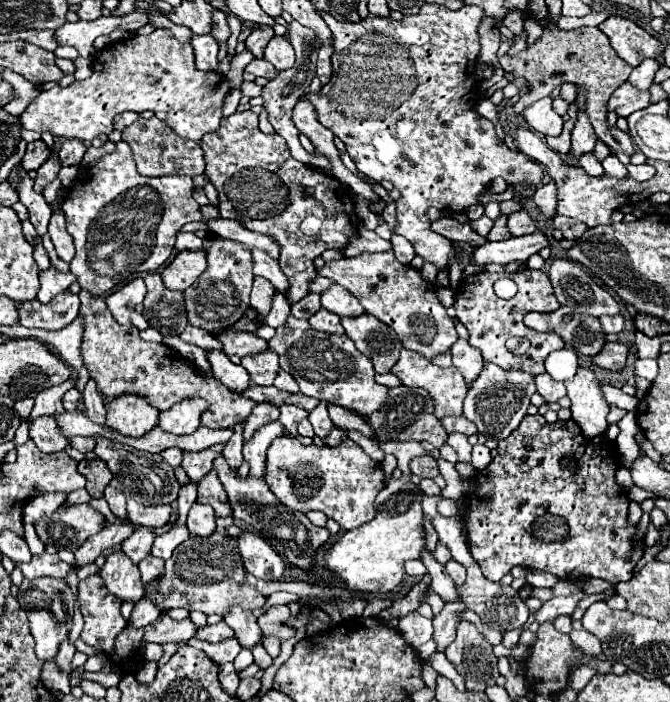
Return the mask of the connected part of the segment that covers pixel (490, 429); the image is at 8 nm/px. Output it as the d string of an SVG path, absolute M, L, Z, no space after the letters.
M485 362L477 380L473 380L473 384L469 384L463 416L469 418L471 422L475 422L479 432L485 434L487 438L503 440L521 424L521 420L525 418L527 408L531 404L531 396L535 392L537 392L537 388L535 388L535 380L531 374L521 372L521 370L503 370L497 364Z

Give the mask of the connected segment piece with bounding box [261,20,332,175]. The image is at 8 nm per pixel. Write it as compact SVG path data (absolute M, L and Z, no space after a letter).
M295 20L289 24L287 36L289 36L289 40L296 53L295 66L289 68L289 70L279 72L273 80L269 80L269 84L263 88L261 98L265 100L265 110L269 112L269 122L273 124L275 132L285 138L285 142L287 142L287 146L289 146L291 154L293 154L299 162L303 162L303 164L307 164L307 166L311 168L331 175L331 164L329 164L329 160L325 156L321 154L309 154L309 152L299 144L299 138L297 138L297 136L299 136L299 130L295 128L295 124L293 124L293 120L291 120L293 106L297 104L299 96L309 90L309 82L311 82L313 76L315 76L315 60L317 60L317 50L321 48L321 44L319 44L319 40L315 38L315 32L313 32L311 28L305 28L305 26L301 26L299 22L295 22Z

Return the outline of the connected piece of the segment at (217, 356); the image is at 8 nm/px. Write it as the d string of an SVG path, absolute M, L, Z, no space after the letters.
M207 350L207 360L211 364L213 376L225 384L229 390L233 392L241 392L251 384L249 372L245 372L243 366L237 366L229 360L229 356L225 356L221 350Z

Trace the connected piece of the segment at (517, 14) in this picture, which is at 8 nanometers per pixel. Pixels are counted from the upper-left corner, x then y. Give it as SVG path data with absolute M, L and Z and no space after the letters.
M514 9L510 11L504 20L502 21L502 24L504 24L509 30L513 32L515 36L521 34L524 31L523 25L525 18L527 16L527 12L522 12L520 10Z

